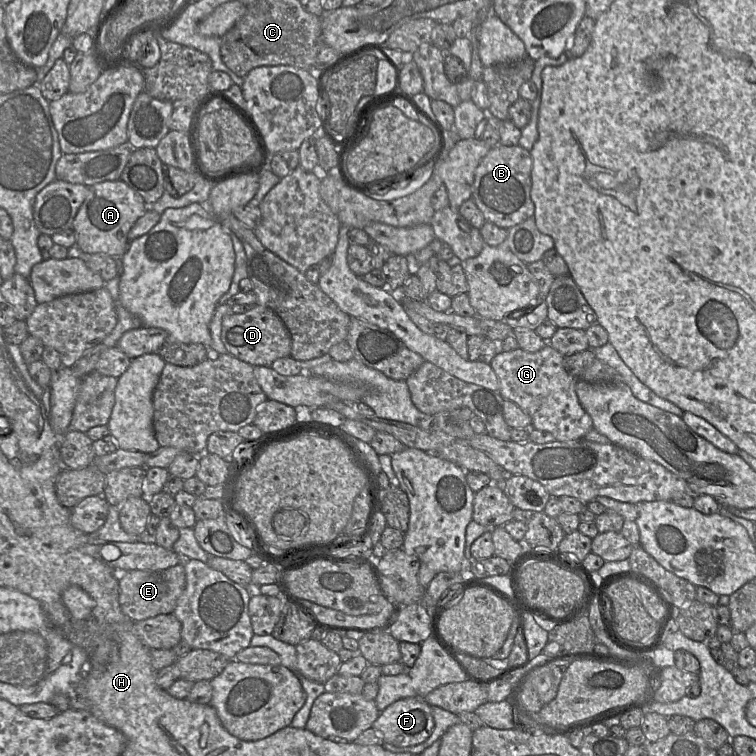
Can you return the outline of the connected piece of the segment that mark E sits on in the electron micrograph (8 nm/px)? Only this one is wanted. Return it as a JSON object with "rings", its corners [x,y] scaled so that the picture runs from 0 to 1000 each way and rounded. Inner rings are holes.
{"rings":[[[242,745],[208,755],[156,755],[159,788],[163,811],[176,823],[184,823],[213,812],[226,812],[246,776],[246,757]]]}

